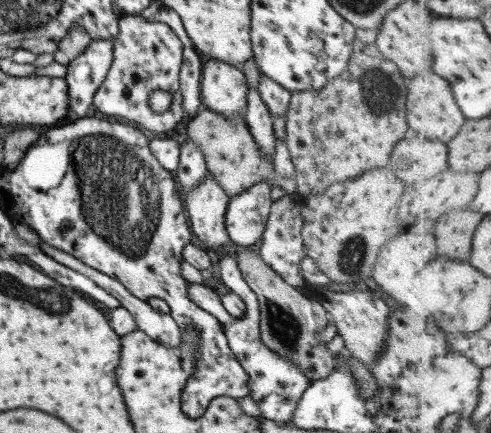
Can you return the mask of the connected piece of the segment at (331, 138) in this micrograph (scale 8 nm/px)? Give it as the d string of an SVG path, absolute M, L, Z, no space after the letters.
M355 40L345 70L317 90L293 92L284 121L284 143L289 150L295 173L296 192L303 197L323 192L329 184L345 182L371 168L381 168L393 150L393 144L403 138L405 124L406 79L374 45Z

